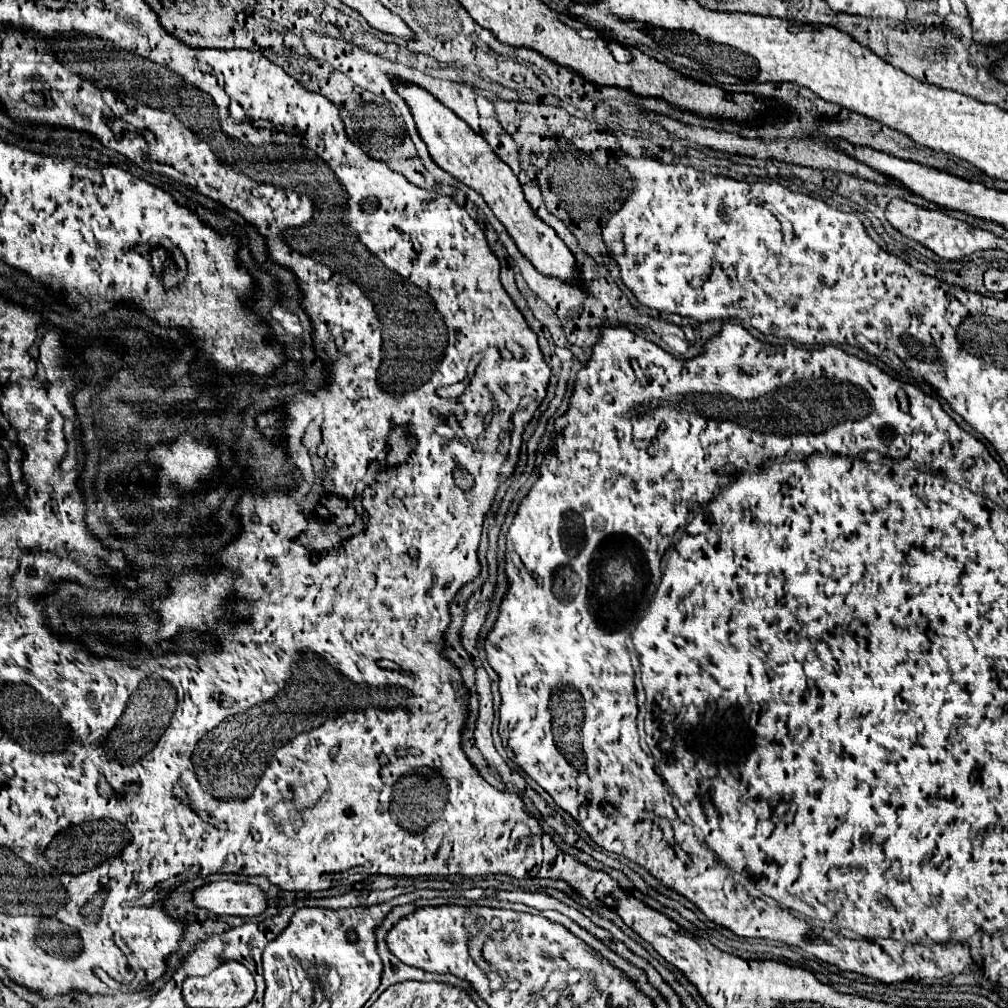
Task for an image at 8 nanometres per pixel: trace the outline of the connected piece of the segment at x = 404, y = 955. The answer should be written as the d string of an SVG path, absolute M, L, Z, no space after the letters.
M459 905L417 909L413 915L401 919L387 935L387 943L389 943L391 953L397 959L401 959L405 965L413 965L423 971L453 973L459 979L467 979L475 987L475 981L471 981L473 959L469 957L467 929L463 929L465 915L468 911L469 908L459 907Z

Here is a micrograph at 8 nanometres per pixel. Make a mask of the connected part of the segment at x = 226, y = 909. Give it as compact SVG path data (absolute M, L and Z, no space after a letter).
M219 881L195 891L195 905L207 909L215 915L237 915L237 917L255 917L261 915L269 903L267 895L249 883Z

